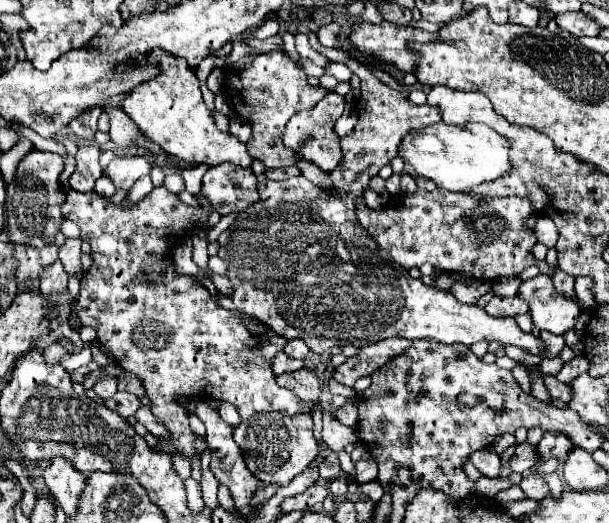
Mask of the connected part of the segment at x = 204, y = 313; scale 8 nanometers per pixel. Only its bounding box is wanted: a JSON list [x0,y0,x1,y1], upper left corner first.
[62,187,310,461]

